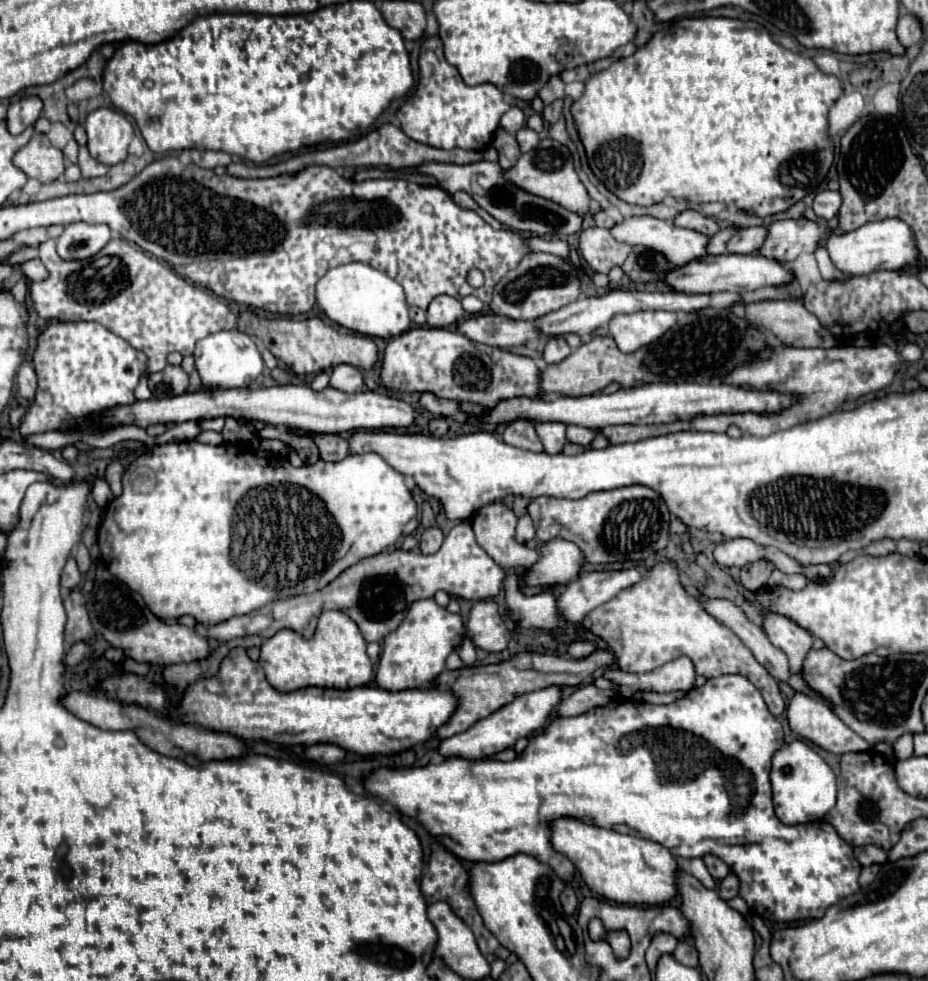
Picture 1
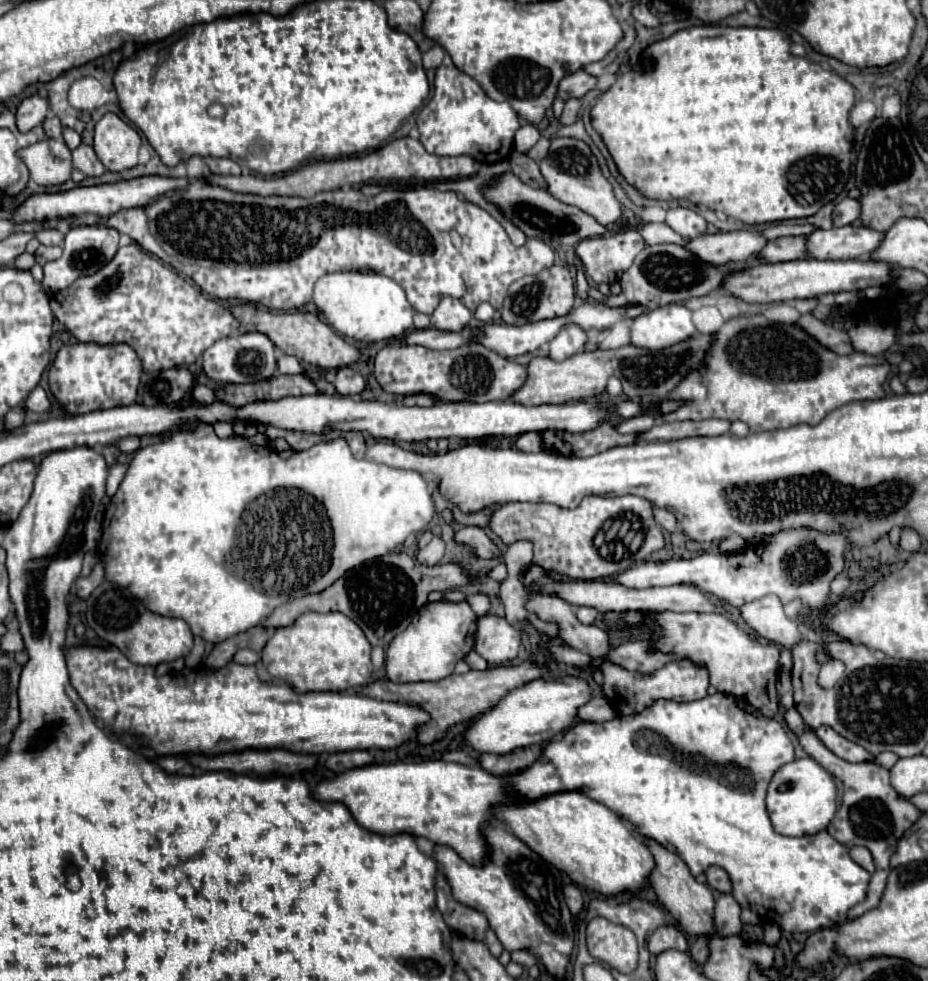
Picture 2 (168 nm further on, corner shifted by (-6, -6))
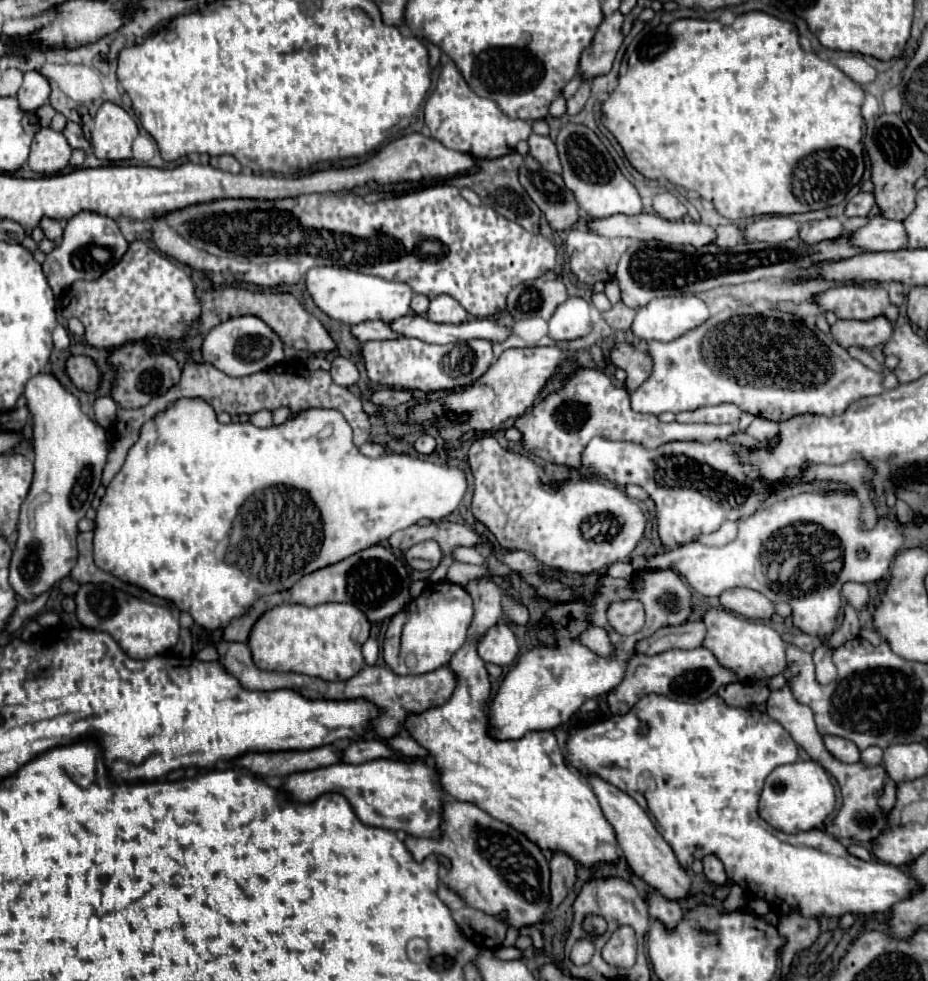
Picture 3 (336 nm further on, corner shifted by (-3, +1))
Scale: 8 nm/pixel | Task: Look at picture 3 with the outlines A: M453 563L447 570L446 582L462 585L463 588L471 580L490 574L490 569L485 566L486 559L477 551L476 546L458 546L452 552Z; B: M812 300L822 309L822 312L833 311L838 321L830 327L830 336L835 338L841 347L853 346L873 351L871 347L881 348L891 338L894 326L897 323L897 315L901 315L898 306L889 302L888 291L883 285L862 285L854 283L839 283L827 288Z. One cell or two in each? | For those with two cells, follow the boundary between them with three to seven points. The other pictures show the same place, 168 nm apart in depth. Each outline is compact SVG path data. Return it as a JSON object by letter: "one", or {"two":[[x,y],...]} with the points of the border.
{"A":{"two":[[453,560],[469,562],[484,565]]},"B":{"two":[[838,319],[856,318],[866,320],[883,314],[895,323]]}}

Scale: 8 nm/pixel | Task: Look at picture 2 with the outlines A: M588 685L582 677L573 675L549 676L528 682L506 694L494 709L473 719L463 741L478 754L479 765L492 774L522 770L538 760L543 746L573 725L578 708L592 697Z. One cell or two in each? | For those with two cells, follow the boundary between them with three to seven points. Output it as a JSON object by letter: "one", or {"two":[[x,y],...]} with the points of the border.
{"A":{"two":[[542,746],[532,743],[515,748],[507,753],[486,752],[478,756]]}}

